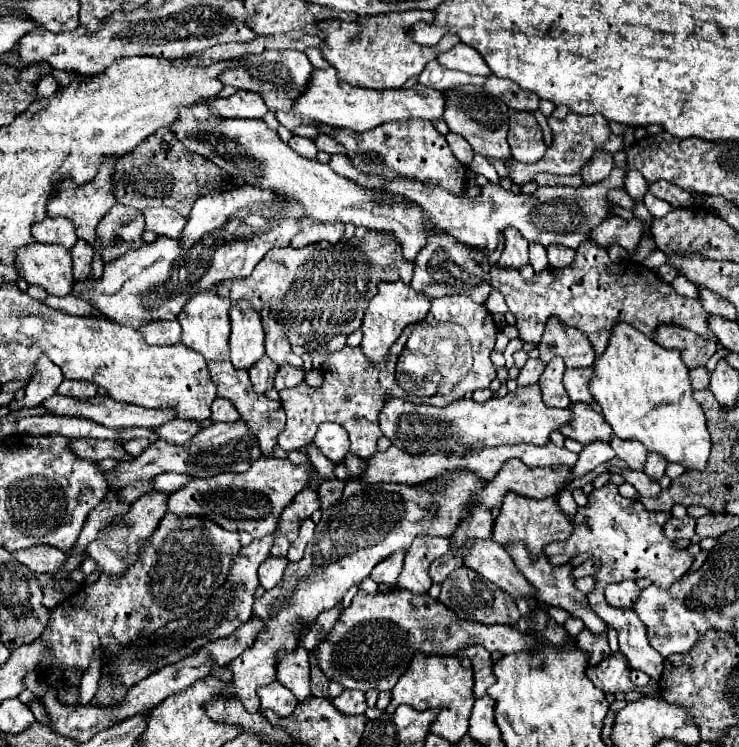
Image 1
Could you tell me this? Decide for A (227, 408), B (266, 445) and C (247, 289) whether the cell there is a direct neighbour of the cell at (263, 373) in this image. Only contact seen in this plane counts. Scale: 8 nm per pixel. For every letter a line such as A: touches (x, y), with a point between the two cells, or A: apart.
A: apart
B: touches (252, 384)
C: apart

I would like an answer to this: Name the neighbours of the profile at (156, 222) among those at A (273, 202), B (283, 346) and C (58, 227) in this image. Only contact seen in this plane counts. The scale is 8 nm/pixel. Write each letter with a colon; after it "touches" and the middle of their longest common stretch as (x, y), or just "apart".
A: touches (177, 235)
B: apart
C: apart

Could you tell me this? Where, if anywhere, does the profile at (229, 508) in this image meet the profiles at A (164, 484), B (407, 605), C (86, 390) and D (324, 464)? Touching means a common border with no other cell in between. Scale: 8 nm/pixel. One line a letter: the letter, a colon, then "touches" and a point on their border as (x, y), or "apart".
A: touches (183, 486)
B: apart
C: apart
D: touches (313, 466)

